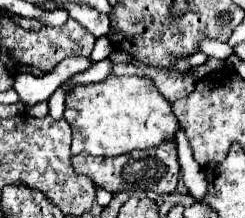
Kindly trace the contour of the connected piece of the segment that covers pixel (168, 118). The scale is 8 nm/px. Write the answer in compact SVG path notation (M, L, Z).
M108 76L106 80L96 84L76 86L66 98L64 118L72 128L72 156L80 152L88 152L94 156L114 158L114 156L130 154L134 150L148 150L174 138L176 130L180 130L180 122L172 114L172 104L158 92L158 88L150 78L140 78L140 76L114 76L114 78Z

